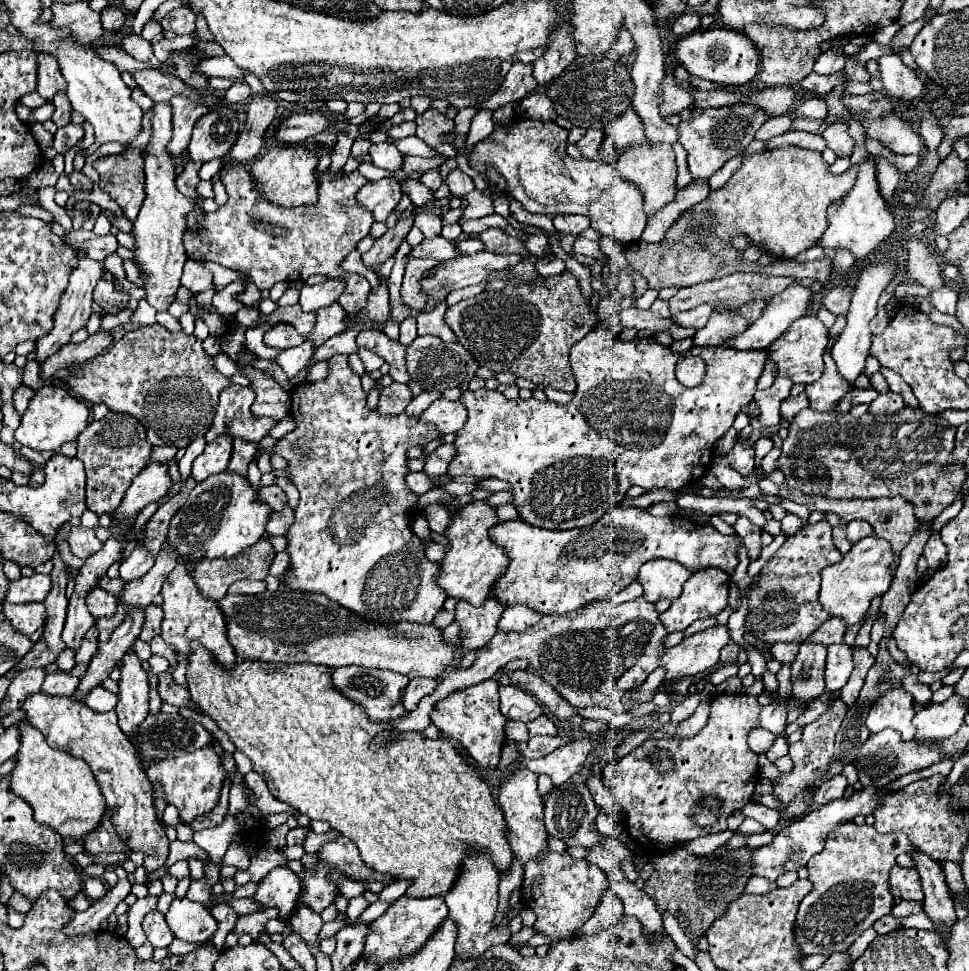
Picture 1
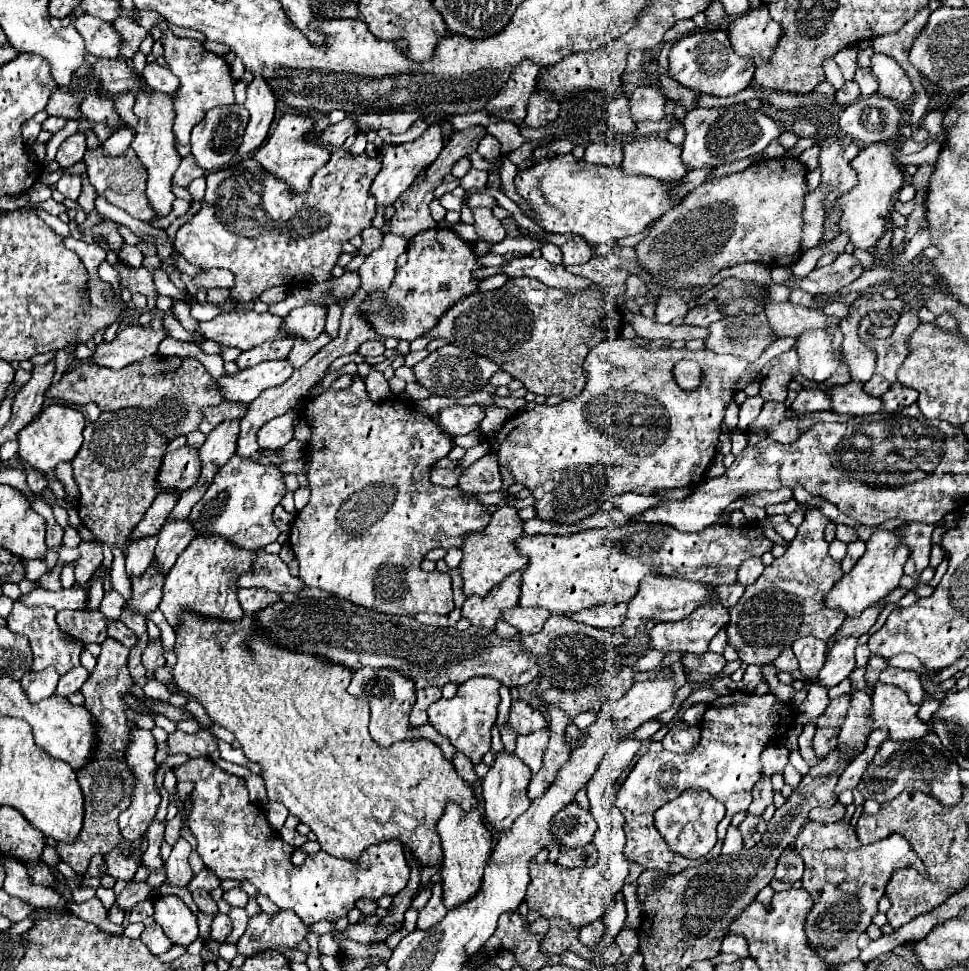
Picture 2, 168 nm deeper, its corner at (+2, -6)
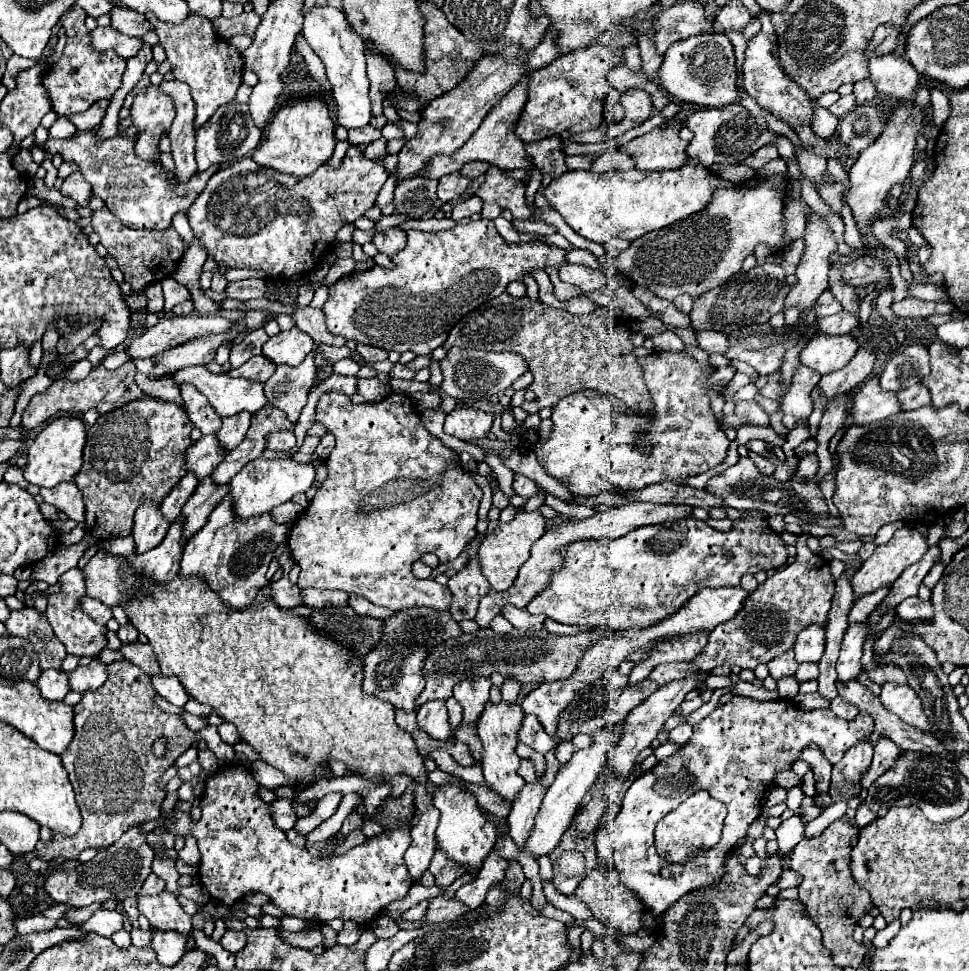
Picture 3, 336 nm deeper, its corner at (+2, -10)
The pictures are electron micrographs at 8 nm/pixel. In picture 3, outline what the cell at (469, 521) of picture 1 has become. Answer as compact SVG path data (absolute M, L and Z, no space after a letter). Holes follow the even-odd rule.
M520 510L520 512L516 512L512 522L508 522L508 524L500 522L496 526L496 530L490 536L484 538L484 542L478 550L478 564L480 564L480 570L490 584L490 590L502 592L502 590L508 590L514 584L520 566L530 556L530 546L540 536L544 536L544 532L546 532L546 518L538 510L534 510L534 512Z

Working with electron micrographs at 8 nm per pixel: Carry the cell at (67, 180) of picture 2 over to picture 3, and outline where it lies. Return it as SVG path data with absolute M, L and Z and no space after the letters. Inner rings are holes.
M74 172L64 180L64 184L60 188L60 194L76 200L80 206L86 206L92 190L90 190L90 184L84 180L84 176L80 172Z

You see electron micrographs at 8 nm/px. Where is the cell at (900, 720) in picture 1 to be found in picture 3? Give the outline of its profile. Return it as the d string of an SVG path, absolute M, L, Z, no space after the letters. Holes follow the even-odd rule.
M886 682L880 692L880 702L886 710L894 712L900 720L908 722L920 732L928 732L928 720L922 712L922 702L908 684Z

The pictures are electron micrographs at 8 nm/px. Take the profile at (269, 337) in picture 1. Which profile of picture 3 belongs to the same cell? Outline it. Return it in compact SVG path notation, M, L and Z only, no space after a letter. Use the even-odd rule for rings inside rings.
M264 354L252 356L246 364L230 370L234 378L252 378L260 382L266 382L274 372L276 372L276 364L272 364L272 360L268 360Z

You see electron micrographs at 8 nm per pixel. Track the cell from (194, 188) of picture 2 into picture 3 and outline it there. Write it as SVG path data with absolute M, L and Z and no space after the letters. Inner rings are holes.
M178 212L178 214L174 214L174 218L172 218L172 226L174 226L174 230L180 234L182 242L186 244L186 248L190 248L194 236L192 236L192 230L190 230L186 212Z

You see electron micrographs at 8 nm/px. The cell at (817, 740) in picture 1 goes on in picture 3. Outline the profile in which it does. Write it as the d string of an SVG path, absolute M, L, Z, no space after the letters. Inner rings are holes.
M836 696L832 702L830 702L830 710L834 716L842 718L842 720L852 720L860 710L848 702L844 702L840 696Z

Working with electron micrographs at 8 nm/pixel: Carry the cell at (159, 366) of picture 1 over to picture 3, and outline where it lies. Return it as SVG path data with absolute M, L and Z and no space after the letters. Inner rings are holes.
M126 362L124 366L120 366L116 370L106 370L102 364L98 364L96 368L92 368L88 378L78 380L78 382L58 378L52 382L52 386L46 392L32 396L28 408L22 414L22 426L32 430L32 428L40 426L44 420L48 420L50 416L56 416L58 410L68 412L68 414L84 414L86 410L96 408L100 414L106 414L106 412L120 408L132 400L140 400L140 398L144 398L144 392L134 382L134 376L136 376L134 362Z

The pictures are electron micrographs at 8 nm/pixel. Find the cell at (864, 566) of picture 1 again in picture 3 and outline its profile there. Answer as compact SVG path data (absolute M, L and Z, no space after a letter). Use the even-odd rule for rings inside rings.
M904 526L904 528L898 528L896 534L888 540L888 544L876 546L874 554L872 554L872 556L858 568L858 572L854 574L854 578L852 578L854 596L856 596L856 598L862 598L862 596L866 596L866 594L870 594L870 592L876 592L878 588L890 586L892 582L896 582L896 580L900 578L900 574L902 574L908 566L920 562L926 550L928 550L928 546L926 546L926 538L924 538L922 534L918 534L916 530L906 528L906 526Z

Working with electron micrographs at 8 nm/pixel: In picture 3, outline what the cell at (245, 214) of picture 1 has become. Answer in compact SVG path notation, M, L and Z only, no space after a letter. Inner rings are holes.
M358 146L348 148L338 168L324 164L312 176L304 178L280 174L256 164L252 158L244 158L228 168L218 170L216 176L208 180L202 194L188 208L188 220L194 238L206 248L206 254L214 258L216 264L260 270L268 276L268 280L290 280L292 276L304 274L304 270L314 270L322 262L322 256L336 240L336 232L344 224L364 216L366 210L374 206L376 196L386 180L386 168L372 160L366 160Z

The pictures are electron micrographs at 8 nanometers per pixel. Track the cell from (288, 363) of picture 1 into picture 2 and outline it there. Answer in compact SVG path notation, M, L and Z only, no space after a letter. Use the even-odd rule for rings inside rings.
M274 360L274 362L262 362L256 368L240 370L232 376L222 376L214 380L218 392L228 402L242 402L250 404L262 390L280 386L292 376L294 368L286 360Z

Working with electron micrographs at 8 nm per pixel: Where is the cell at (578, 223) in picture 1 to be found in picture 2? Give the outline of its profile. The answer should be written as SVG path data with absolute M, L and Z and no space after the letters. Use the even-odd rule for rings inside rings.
M576 236L572 242L562 246L562 266L574 266L574 264L586 264L592 258L592 250L580 236Z

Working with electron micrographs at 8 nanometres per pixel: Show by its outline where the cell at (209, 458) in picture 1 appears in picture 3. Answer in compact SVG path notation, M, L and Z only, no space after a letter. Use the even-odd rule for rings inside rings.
M240 412L236 416L222 418L222 428L216 432L222 450L232 450L244 440L246 430L250 428L250 418L252 418L250 412Z

